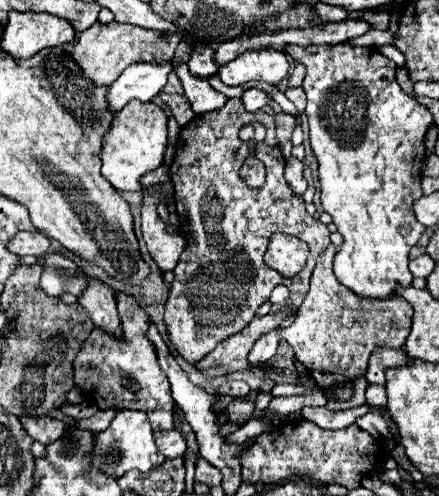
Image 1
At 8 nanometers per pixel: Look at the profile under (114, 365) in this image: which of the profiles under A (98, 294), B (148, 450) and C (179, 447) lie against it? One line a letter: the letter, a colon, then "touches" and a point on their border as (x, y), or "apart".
A: touches (118, 319)
B: touches (143, 412)
C: touches (163, 429)

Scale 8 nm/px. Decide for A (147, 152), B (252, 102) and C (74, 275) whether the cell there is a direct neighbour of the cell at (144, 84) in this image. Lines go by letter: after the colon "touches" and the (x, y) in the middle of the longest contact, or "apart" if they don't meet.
A: touches (132, 100)
B: apart
C: apart

